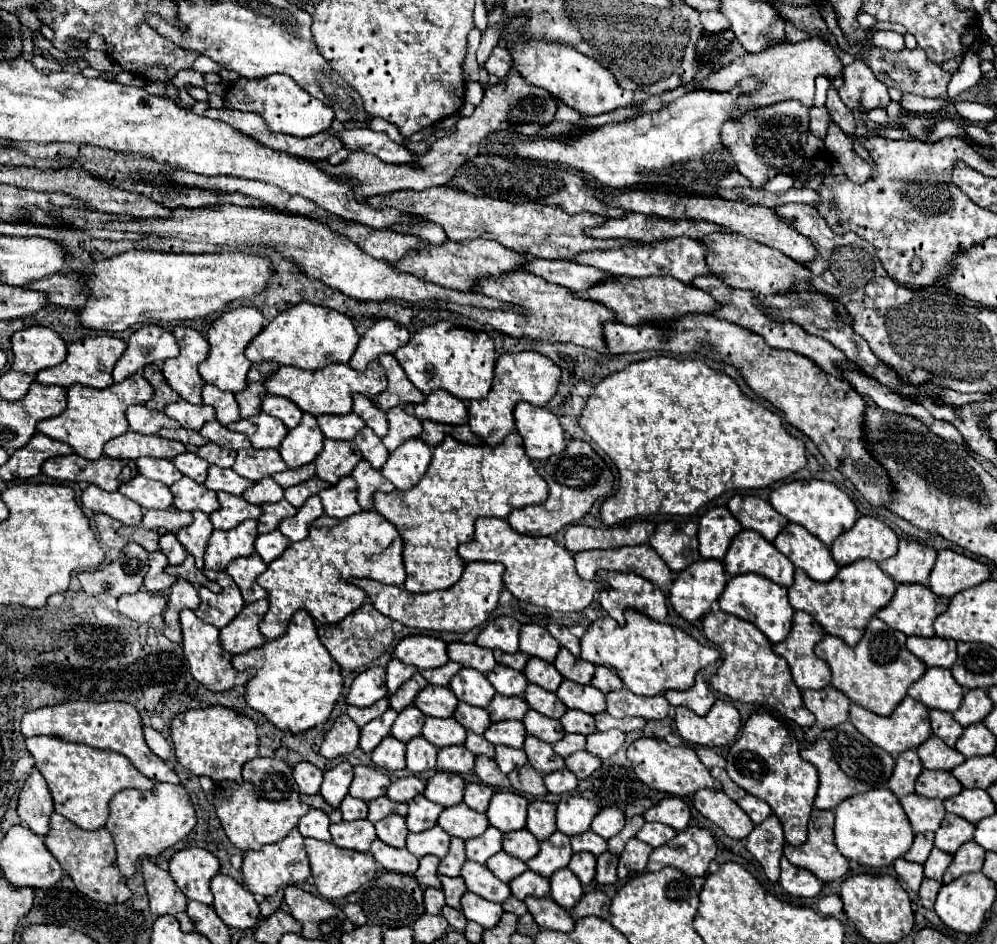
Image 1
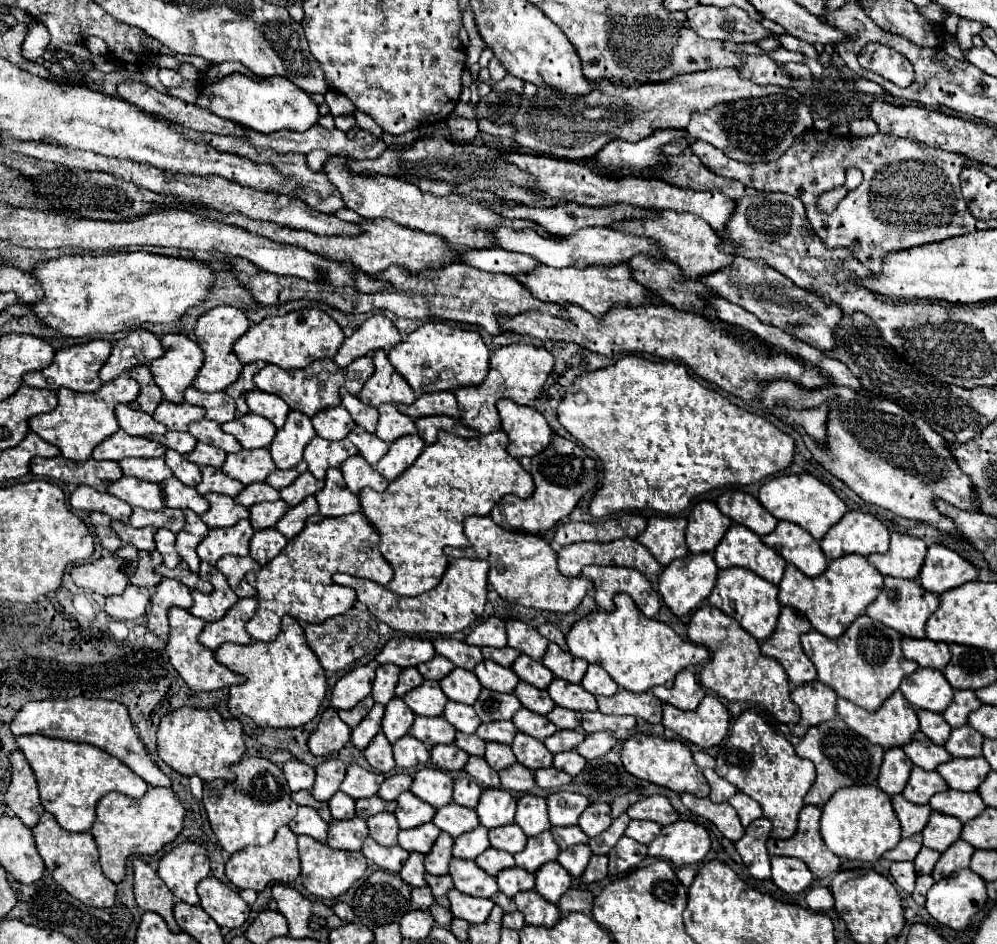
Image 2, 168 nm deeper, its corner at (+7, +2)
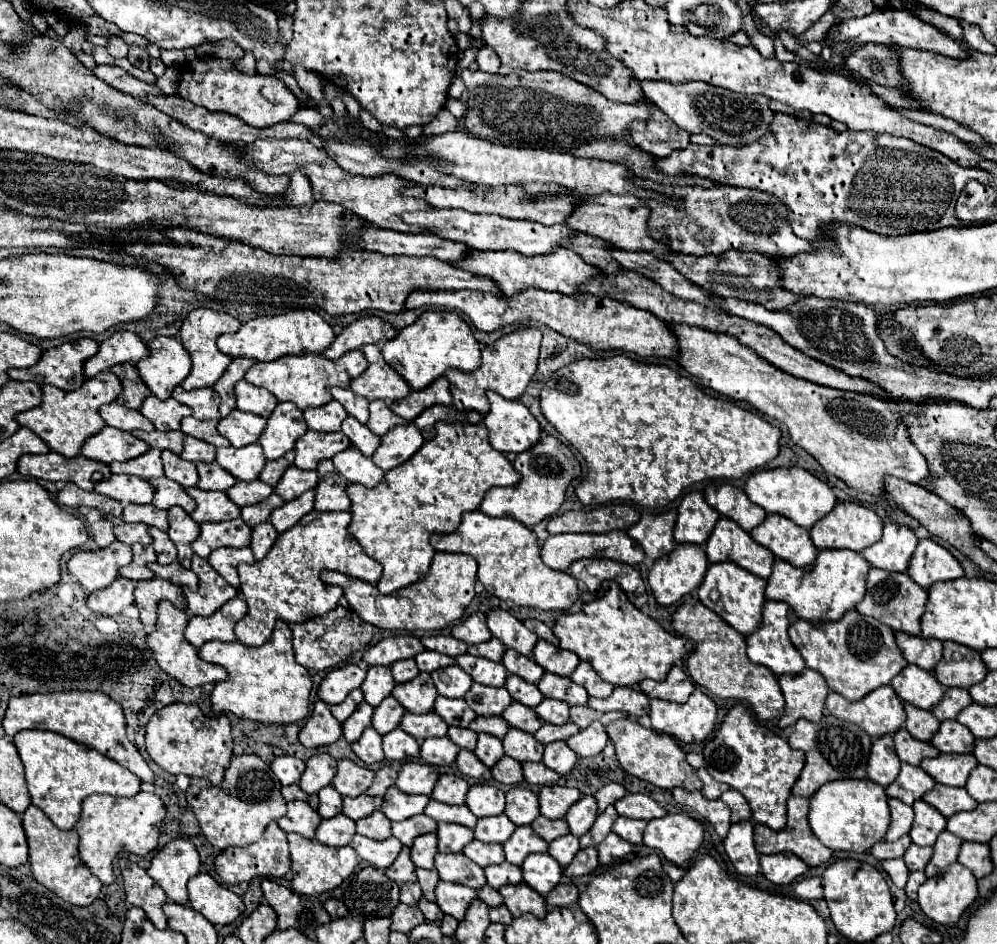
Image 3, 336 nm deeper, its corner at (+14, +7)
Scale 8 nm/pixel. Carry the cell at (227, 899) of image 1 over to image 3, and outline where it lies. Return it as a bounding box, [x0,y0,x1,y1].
[188,873,244,925]

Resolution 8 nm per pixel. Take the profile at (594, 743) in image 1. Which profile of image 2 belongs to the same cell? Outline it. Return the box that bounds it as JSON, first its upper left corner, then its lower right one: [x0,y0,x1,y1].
[577,732,617,760]

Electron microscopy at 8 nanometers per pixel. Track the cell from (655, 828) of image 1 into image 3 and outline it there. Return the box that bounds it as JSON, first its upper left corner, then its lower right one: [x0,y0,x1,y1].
[612,817,648,843]

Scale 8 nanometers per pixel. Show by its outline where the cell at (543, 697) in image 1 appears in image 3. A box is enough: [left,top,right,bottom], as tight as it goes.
[506,675,544,707]

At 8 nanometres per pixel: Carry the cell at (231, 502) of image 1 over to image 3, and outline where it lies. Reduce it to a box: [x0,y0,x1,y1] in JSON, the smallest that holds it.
[186,487,240,523]

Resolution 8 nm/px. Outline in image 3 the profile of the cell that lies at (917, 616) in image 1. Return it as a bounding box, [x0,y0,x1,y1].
[856,569,928,635]

